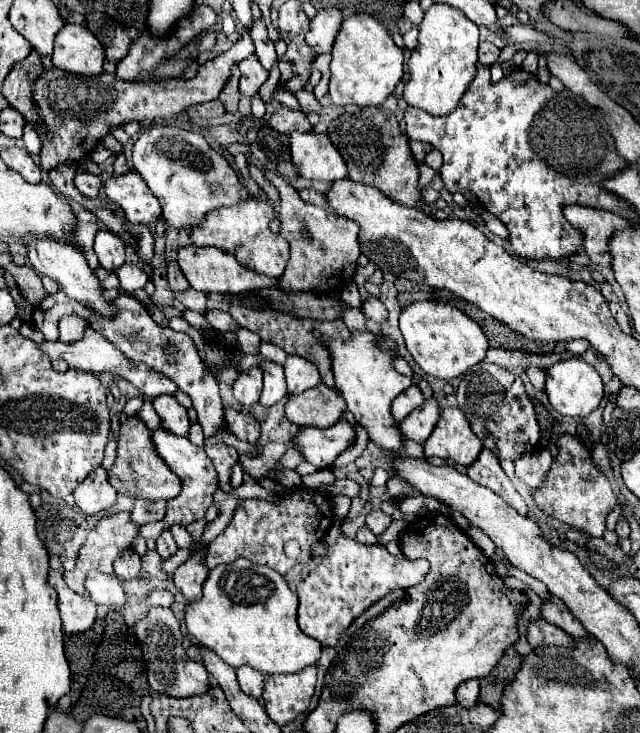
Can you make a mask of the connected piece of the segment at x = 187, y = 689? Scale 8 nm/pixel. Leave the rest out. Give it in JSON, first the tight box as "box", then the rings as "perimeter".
{"box":[135,607,209,697],"perimeter":[[[151,607],[147,617],[137,621],[135,635],[139,637],[139,643],[143,649],[143,657],[145,657],[145,665],[147,665],[147,679],[149,679],[149,685],[153,691],[165,693],[169,697],[193,697],[193,695],[201,695],[201,691],[205,693],[209,689],[207,669],[201,663],[191,661],[185,655],[181,627],[171,609]]]}

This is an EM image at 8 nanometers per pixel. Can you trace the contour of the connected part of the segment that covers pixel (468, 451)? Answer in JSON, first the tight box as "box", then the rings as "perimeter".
{"box":[423,407,481,467],"perimeter":[[[447,407],[439,411],[439,421],[423,445],[425,457],[453,459],[457,465],[469,467],[481,453],[481,441],[471,431],[465,415],[459,407]]]}

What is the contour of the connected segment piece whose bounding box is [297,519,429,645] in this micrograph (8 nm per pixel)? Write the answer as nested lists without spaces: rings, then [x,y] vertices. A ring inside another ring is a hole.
[[[339,519],[331,523],[327,535],[323,537],[323,545],[327,549],[323,561],[297,585],[299,627],[321,645],[335,645],[339,635],[369,605],[383,613],[395,599],[405,597],[403,591],[397,589],[417,585],[429,573],[427,559],[411,561],[405,555],[391,555],[383,545],[363,545],[357,539],[345,537]]]

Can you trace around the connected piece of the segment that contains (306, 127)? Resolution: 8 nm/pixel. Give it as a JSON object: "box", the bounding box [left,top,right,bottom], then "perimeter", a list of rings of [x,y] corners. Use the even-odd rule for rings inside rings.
{"box":[269,107,313,133],"perimeter":[[[279,107],[277,113],[271,117],[271,123],[269,123],[273,129],[281,131],[281,133],[293,133],[293,131],[301,131],[301,133],[307,133],[313,129],[313,125],[307,121],[307,117],[301,113],[301,111],[291,111],[287,107]]]}

